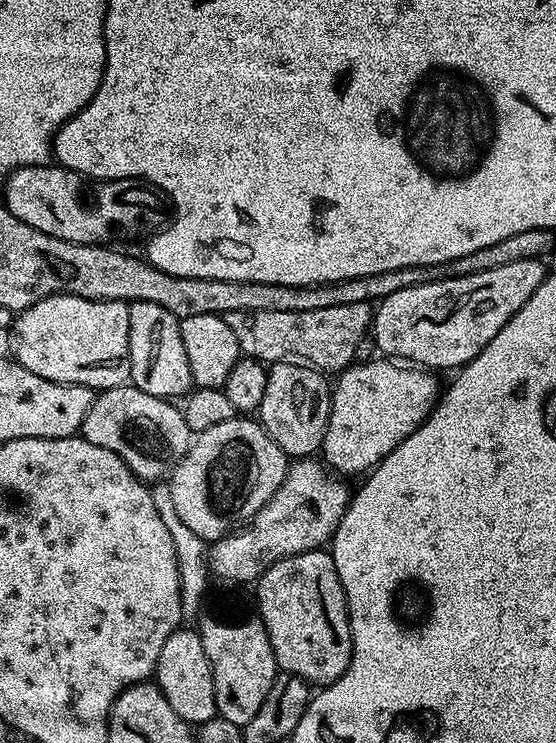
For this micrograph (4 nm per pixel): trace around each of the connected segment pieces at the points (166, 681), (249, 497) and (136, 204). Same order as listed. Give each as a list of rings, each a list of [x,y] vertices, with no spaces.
[[[195,627],[177,628],[170,638],[166,638],[162,646],[162,654],[158,654],[154,682],[166,694],[166,702],[174,709],[174,714],[182,718],[190,726],[199,726],[215,720],[218,713],[214,698],[214,674],[210,666],[210,658],[206,658],[206,650],[202,646],[202,638]]]
[[[233,418],[221,422],[219,426],[210,426],[210,430],[195,433],[188,453],[176,461],[170,473],[178,517],[205,542],[221,540],[233,526],[251,520],[258,510],[262,510],[262,506],[266,506],[266,502],[270,502],[270,498],[274,498],[278,486],[282,486],[286,478],[289,463],[288,455],[280,449],[278,442],[274,442],[274,438],[270,438],[270,434],[266,434],[256,418]]]
[[[52,162],[22,166],[3,181],[2,204],[18,222],[26,222],[26,226],[34,226],[34,230],[42,230],[42,234],[79,244],[104,246],[112,242],[116,232],[140,232],[147,226],[148,200],[140,196],[138,189],[114,180],[93,183],[89,192],[87,186],[79,172],[71,172]]]

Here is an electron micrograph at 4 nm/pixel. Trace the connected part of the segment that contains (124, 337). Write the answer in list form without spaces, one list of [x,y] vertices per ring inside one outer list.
[[[47,296],[19,313],[12,324],[12,352],[17,364],[50,382],[81,384],[93,390],[116,388],[130,380],[130,310],[122,300],[91,300],[81,296]]]

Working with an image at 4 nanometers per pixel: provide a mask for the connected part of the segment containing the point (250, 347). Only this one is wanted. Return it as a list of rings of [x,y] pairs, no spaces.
[[[350,302],[346,306],[326,306],[318,310],[302,310],[287,312],[286,310],[258,310],[243,312],[234,310],[223,313],[226,326],[234,330],[234,338],[238,338],[240,351],[247,359],[259,360],[265,365],[301,364],[307,368],[315,368],[325,374],[339,374],[357,359],[356,351],[360,348],[364,336],[369,335],[374,315],[373,305],[369,302]]]

